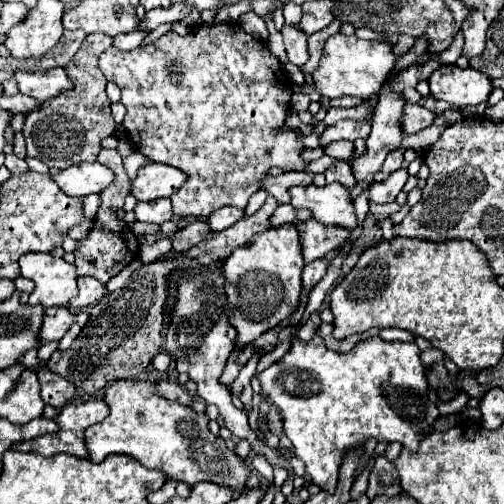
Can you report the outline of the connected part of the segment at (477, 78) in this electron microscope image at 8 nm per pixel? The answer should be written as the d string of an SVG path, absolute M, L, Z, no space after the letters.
M441 66L427 82L433 98L455 106L481 104L493 90L491 78L487 78L487 74L459 66Z

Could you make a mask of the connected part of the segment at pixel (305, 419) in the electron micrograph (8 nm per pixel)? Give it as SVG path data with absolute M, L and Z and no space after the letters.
M315 334L311 342L295 340L289 354L263 370L259 380L263 392L283 416L285 434L293 442L297 458L303 460L313 484L325 492L335 492L337 474L349 450L375 438L377 442L399 442L415 452L419 442L433 432L433 426L441 416L439 410L435 412L437 404L429 398L425 368L419 360L419 348L413 342L383 342L379 336L373 336L365 342L357 342L351 352L339 354L329 350L319 334Z

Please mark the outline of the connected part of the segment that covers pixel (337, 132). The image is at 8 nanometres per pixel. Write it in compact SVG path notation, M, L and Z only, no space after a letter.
M339 120L333 126L327 126L325 132L319 136L319 146L325 148L329 142L335 140L357 140L367 138L371 132L369 122L353 122L353 120Z

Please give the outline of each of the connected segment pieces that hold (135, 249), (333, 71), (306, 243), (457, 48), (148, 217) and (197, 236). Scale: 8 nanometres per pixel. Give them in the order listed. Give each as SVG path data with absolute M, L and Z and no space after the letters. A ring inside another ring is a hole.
M101 150L97 162L113 170L115 182L111 182L111 186L107 186L105 190L99 192L101 204L99 204L99 210L93 218L93 228L89 230L87 238L77 242L77 248L75 248L75 268L77 268L77 276L93 276L105 284L115 274L119 274L131 260L135 260L139 256L139 240L133 234L133 230L129 228L129 224L125 220L117 218L117 212L123 208L123 200L131 188L131 180L123 170L123 162L121 162L119 152L117 150ZM125 226L127 226L127 234L125 234Z
M333 34L327 38L323 46L323 56L319 60L319 66L313 70L313 86L323 98L341 98L341 96L359 96L369 98L373 92L377 92L389 72L395 66L395 54L389 42L381 40L359 40L355 34Z
M307 220L305 226L303 222L295 222L295 228L299 230L299 236L301 236L301 254L305 262L323 258L327 252L345 244L349 238L349 232L343 230L341 226L323 226L321 222L315 222L315 220Z
M461 31L455 36L453 42L449 48L440 52L438 55L438 61L442 65L454 65L456 64L458 58L461 56L463 50L464 38Z
M159 198L153 202L137 202L135 204L135 216L139 222L149 222L149 224L163 224L167 220L173 220L171 200Z
M195 220L187 226L183 226L173 238L171 238L171 246L175 252L187 252L189 248L193 248L195 244L199 244L203 238L211 236L209 226L203 220Z

